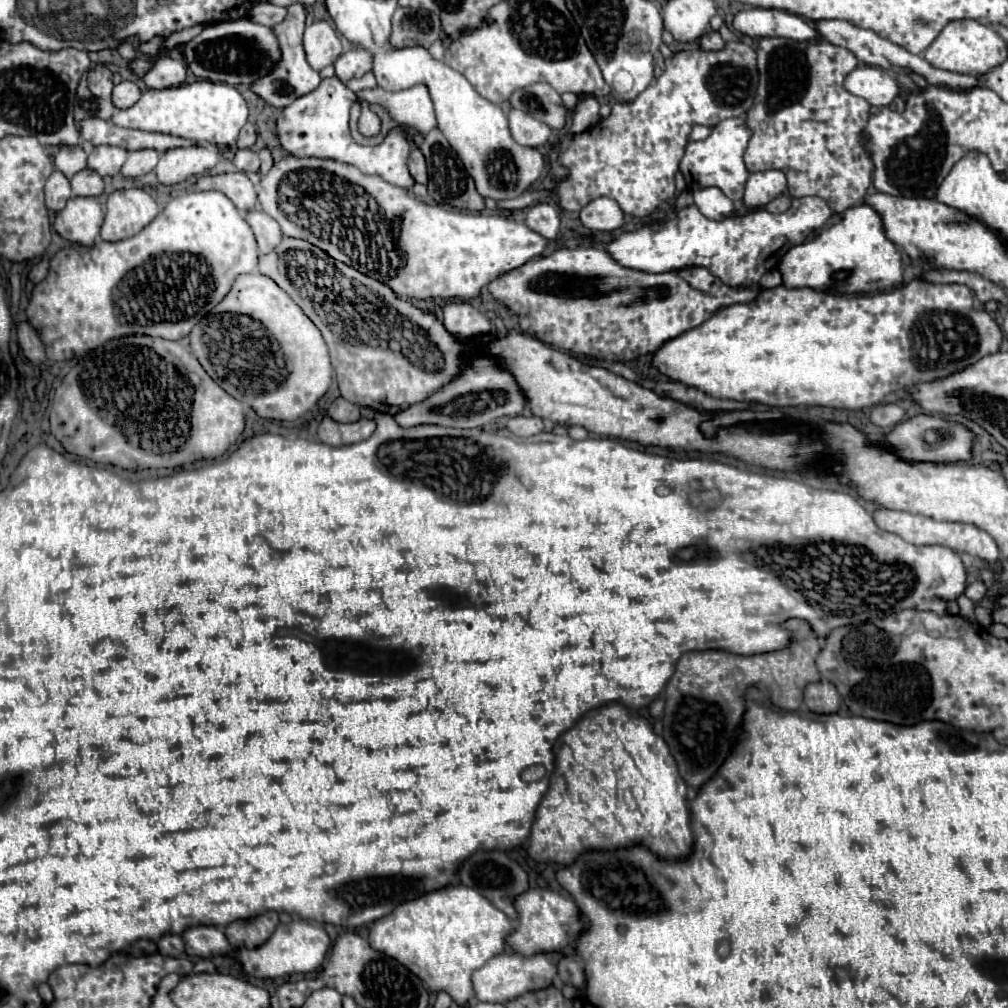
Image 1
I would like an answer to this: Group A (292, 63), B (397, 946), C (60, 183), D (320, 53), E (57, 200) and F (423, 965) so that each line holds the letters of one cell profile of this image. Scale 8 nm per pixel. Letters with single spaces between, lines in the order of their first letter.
A
B F
C E
D

